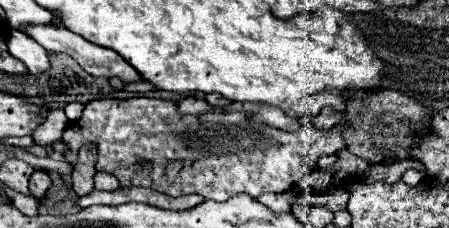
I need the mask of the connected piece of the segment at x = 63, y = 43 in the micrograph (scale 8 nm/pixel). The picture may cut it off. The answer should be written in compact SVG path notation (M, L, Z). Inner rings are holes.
M52 23L50 25L24 25L24 27L20 27L20 31L26 33L28 37L32 37L34 41L38 41L50 53L66 53L66 55L70 55L92 77L120 77L126 83L140 81L138 71L134 67L130 67L128 61L120 59L120 55L116 51L106 49L106 47L100 47L100 45L94 45L94 43L86 41L84 37L68 31L66 27L58 27L58 25L52 25Z

